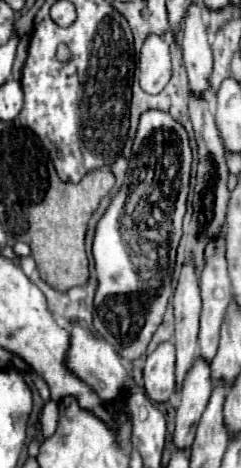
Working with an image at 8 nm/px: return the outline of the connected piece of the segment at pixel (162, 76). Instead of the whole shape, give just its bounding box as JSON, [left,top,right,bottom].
[139,34,171,94]

